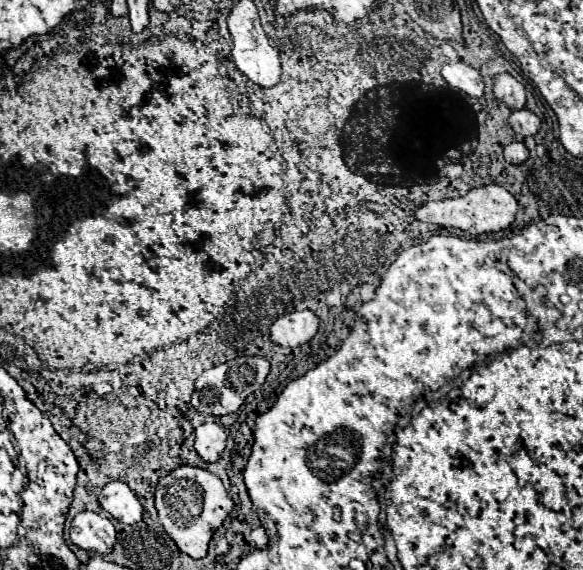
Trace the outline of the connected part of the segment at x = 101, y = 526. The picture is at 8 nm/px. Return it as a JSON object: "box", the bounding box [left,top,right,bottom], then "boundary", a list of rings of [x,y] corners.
{"box":[69,512,117,554],"boundary":[[[97,512],[77,514],[71,522],[69,538],[77,548],[95,554],[109,554],[117,540],[111,520]]]}

